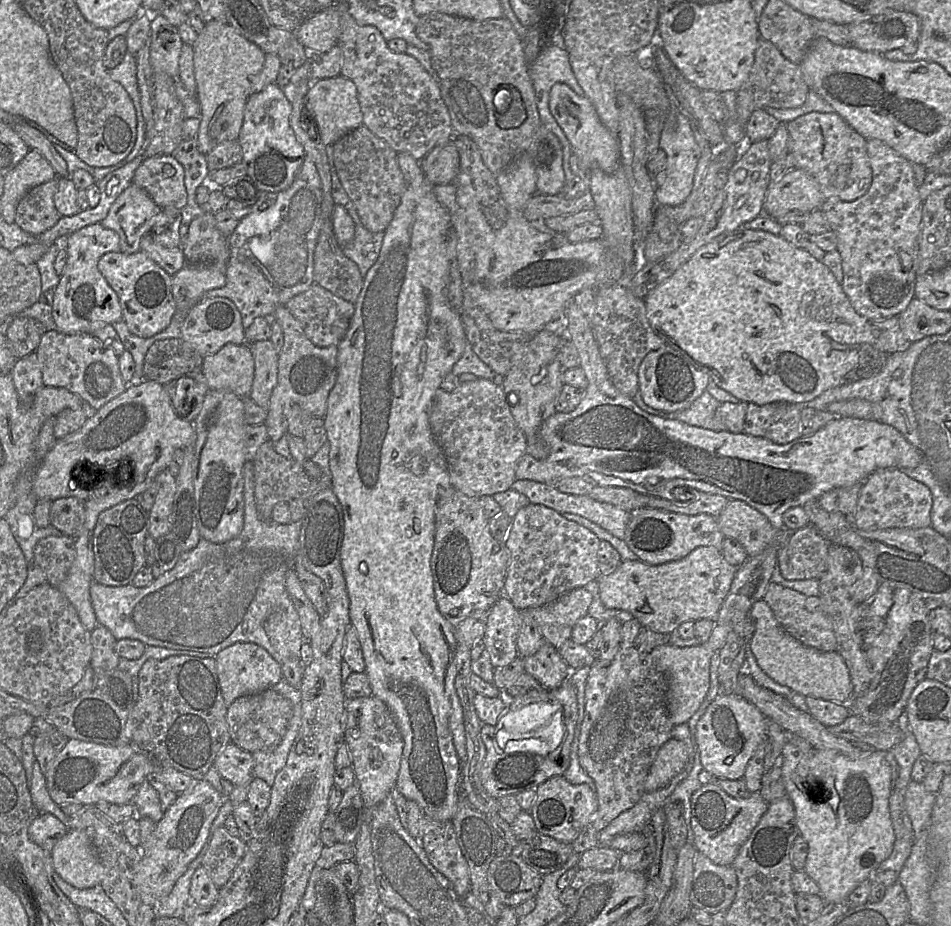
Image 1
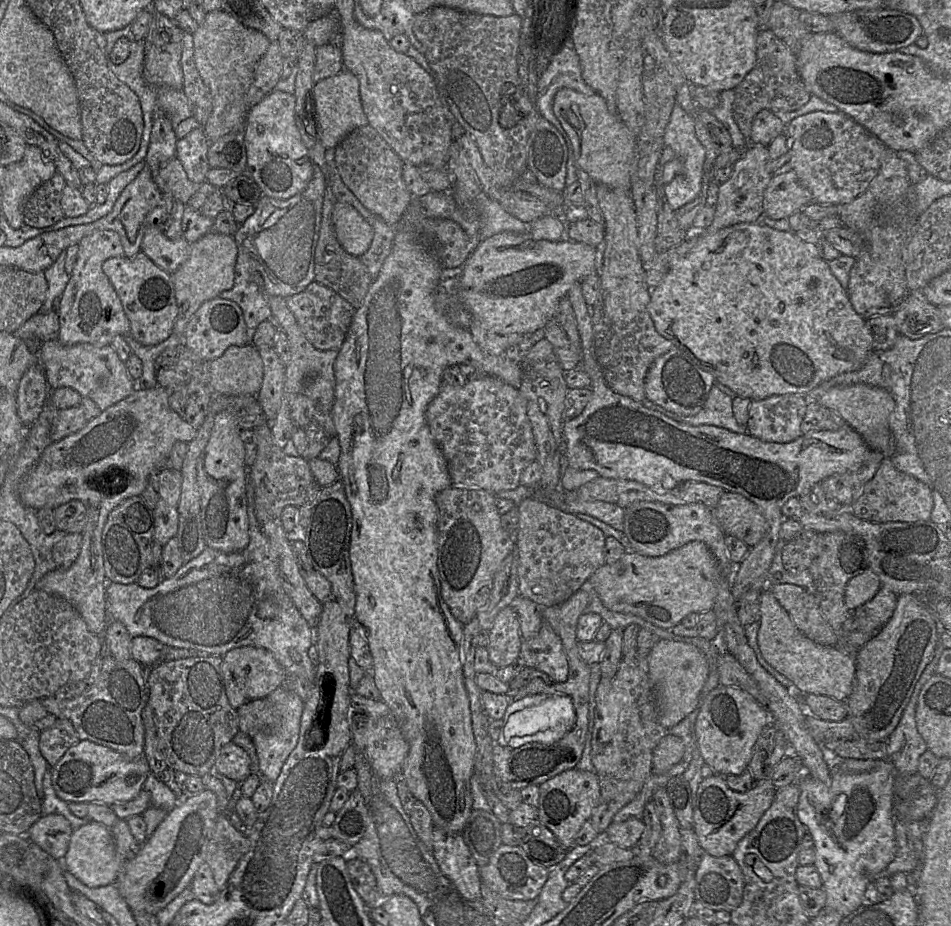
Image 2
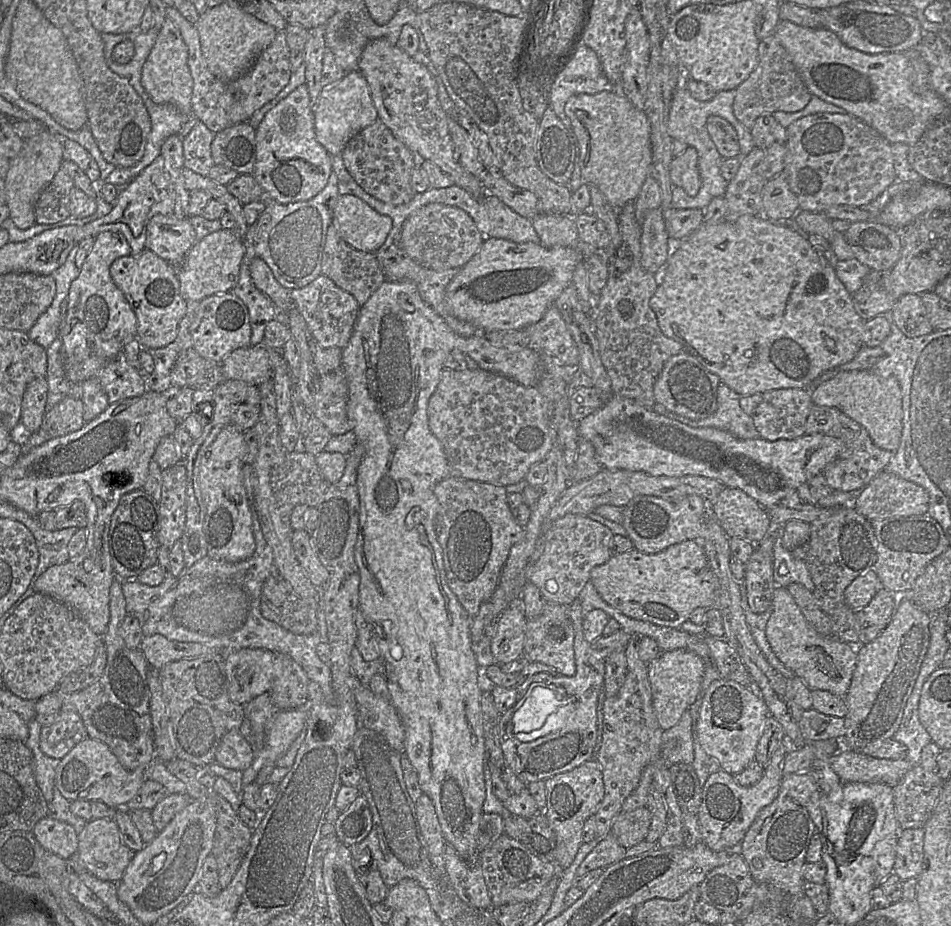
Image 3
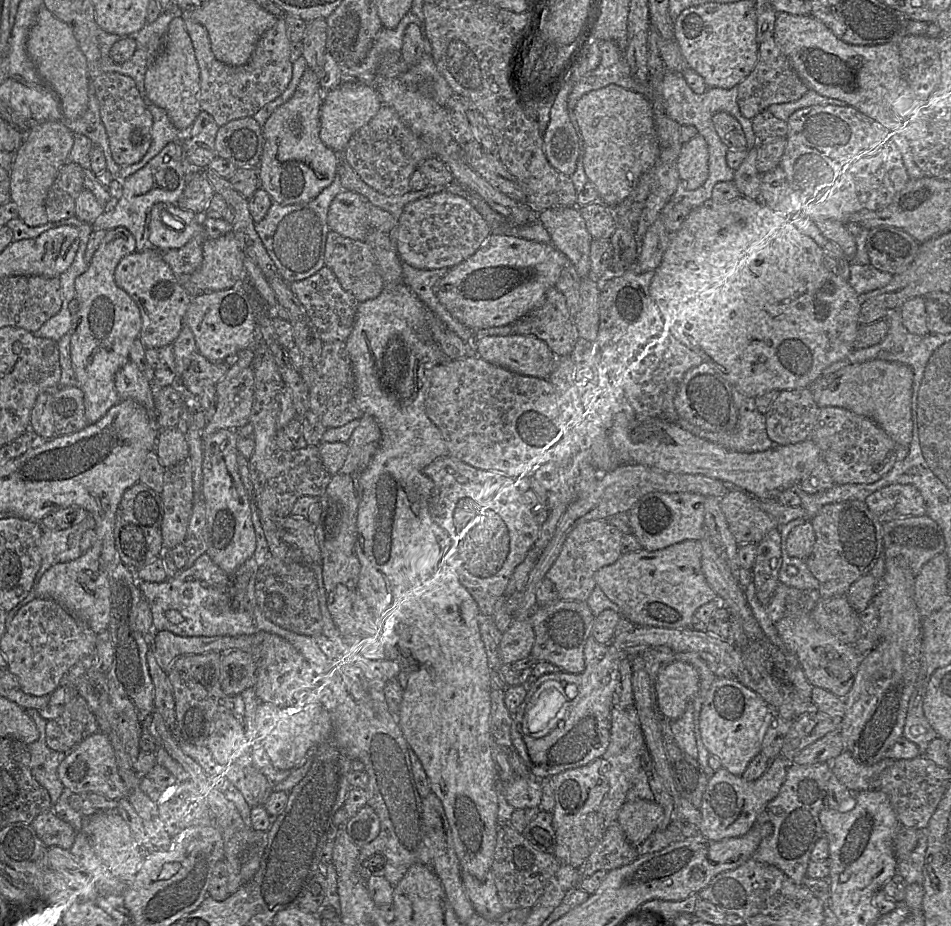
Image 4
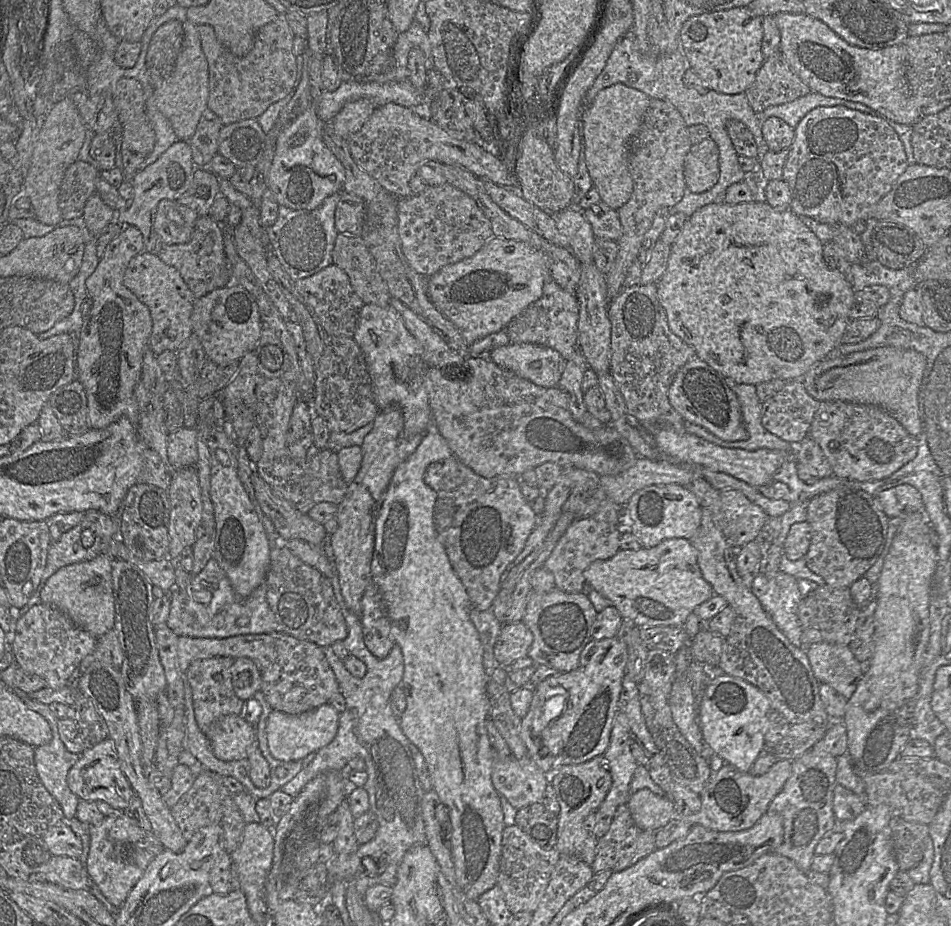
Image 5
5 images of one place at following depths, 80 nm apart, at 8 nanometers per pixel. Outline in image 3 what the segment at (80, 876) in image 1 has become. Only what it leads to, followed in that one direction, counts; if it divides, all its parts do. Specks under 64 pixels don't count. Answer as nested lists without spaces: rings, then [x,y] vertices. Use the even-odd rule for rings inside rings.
[[[95,819],[78,834],[76,856],[99,880],[118,883],[135,856],[124,843],[114,819]]]

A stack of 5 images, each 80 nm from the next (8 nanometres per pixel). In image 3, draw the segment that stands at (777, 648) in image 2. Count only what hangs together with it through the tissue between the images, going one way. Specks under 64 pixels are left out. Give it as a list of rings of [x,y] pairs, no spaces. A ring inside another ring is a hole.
[[[776,587],[773,592],[765,635],[778,659],[811,690],[829,691],[838,697],[847,694],[857,663],[857,647],[817,633],[786,588]]]

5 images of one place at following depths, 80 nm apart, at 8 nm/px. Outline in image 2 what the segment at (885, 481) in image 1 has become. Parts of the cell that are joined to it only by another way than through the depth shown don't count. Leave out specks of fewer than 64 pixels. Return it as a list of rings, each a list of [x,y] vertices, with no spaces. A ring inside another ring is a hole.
[[[886,457],[874,477],[864,485],[850,508],[856,517],[872,523],[916,522],[930,519],[933,497],[926,484],[898,471],[890,458]]]

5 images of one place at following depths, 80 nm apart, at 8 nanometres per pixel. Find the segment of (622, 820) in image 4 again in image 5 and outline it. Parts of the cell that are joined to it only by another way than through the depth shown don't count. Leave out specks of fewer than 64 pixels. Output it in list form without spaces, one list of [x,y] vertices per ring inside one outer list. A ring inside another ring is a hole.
[[[648,788],[631,794],[626,804],[633,821],[643,830],[658,831],[675,816],[674,802]]]

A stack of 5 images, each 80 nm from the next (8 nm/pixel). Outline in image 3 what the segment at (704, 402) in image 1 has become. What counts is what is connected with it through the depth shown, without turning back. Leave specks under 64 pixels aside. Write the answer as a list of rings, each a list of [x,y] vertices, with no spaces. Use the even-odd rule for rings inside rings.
[[[720,382],[717,388],[717,410],[707,418],[692,420],[670,411],[658,402],[653,406],[653,410],[693,428],[713,427],[727,431],[742,440],[757,438],[759,433],[752,416],[746,414],[740,407],[740,397],[738,393]]]

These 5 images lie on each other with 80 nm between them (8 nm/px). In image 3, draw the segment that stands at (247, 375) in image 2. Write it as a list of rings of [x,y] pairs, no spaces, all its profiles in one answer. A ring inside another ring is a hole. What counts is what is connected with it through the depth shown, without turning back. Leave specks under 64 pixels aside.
[[[264,345],[238,348],[220,364],[224,380],[241,380],[258,387],[272,376],[271,363]]]

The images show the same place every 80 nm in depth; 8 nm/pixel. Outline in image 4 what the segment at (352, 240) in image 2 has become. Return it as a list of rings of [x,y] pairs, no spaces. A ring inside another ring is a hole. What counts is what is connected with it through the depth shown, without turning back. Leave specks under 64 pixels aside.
[[[341,191],[332,201],[328,213],[328,225],[331,231],[346,238],[364,241],[372,231],[389,233],[395,227],[393,216],[369,202],[369,200],[352,191]]]

